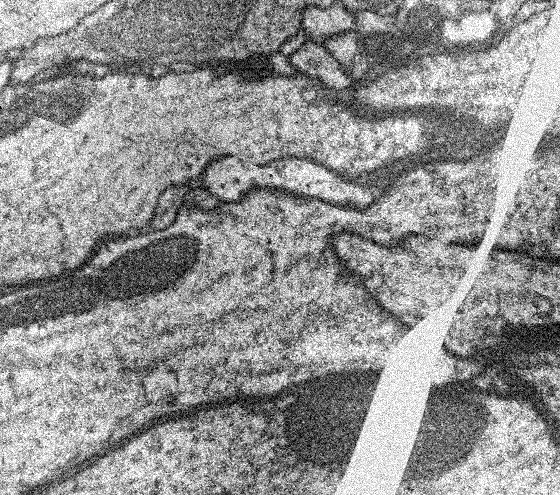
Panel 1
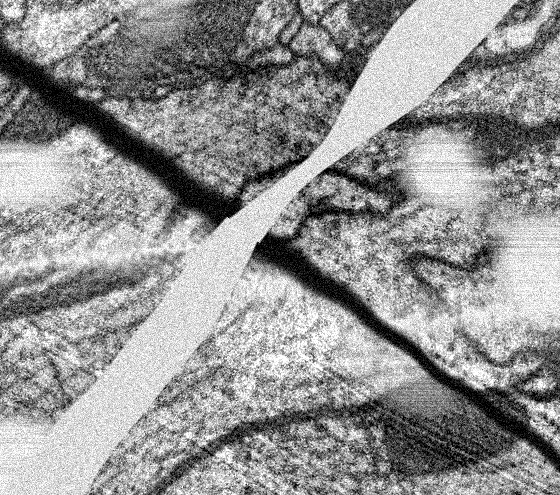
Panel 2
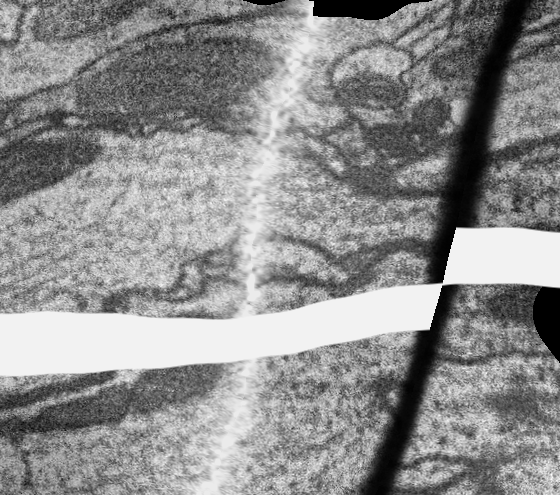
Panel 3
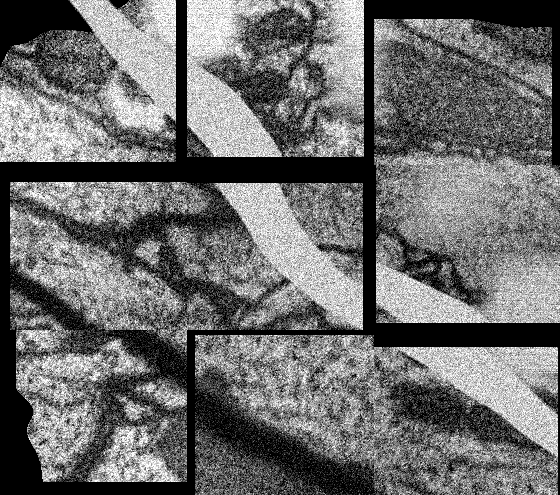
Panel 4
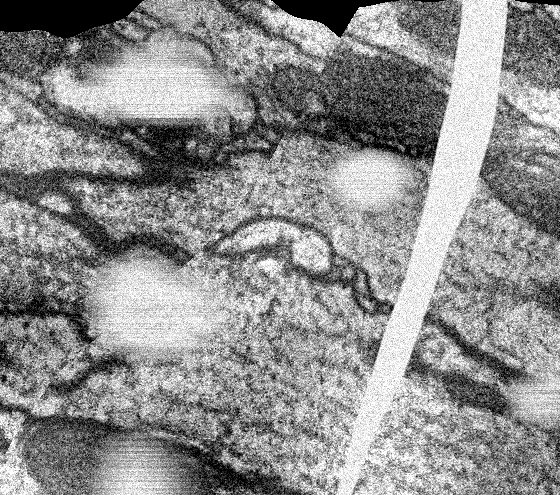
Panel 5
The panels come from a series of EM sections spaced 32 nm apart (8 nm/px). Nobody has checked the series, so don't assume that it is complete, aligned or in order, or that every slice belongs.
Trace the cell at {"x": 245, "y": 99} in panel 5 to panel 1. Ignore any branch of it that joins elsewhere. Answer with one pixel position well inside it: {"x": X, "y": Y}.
{"x": 319, "y": 24}

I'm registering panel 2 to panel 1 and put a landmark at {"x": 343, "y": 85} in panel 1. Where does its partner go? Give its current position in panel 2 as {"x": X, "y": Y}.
{"x": 340, "y": 60}

